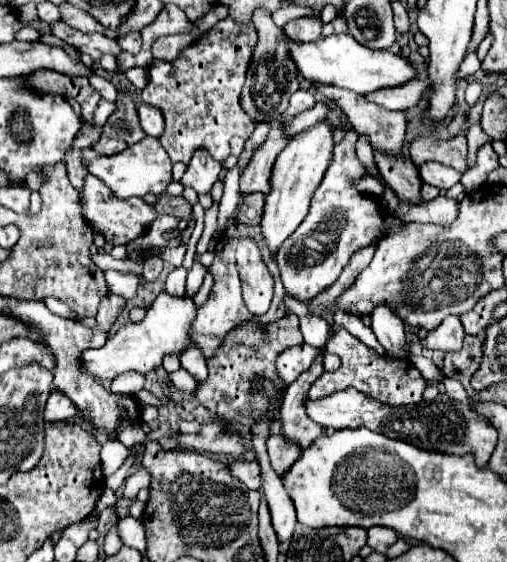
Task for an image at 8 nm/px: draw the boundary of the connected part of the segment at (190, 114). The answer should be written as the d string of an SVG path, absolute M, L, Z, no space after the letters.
M225 17L217 21L217 25L201 37L201 41L185 47L175 61L153 61L149 69L149 83L143 89L143 101L157 107L165 117L165 131L159 141L173 163L187 165L197 149L209 151L209 155L221 163L229 157L231 137L247 140L251 136L255 123L243 113L239 95L255 45L257 31L253 23L245 25Z

